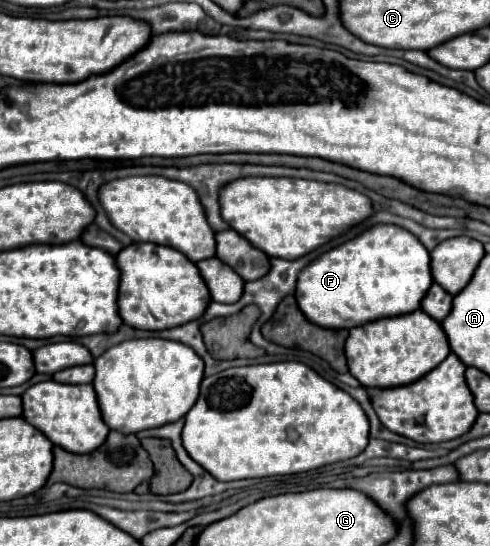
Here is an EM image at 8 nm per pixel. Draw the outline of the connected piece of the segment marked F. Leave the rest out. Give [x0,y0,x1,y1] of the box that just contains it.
[295,225,433,329]

